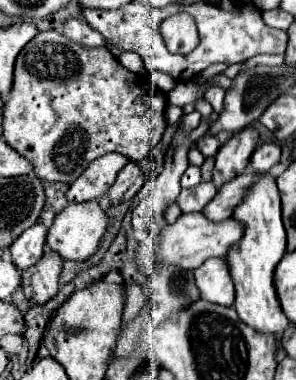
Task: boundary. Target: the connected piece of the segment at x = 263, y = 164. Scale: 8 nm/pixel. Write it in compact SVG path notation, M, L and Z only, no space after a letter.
M268 141L256 147L256 151L250 157L250 169L256 173L266 173L270 171L272 165L280 161L280 145Z

